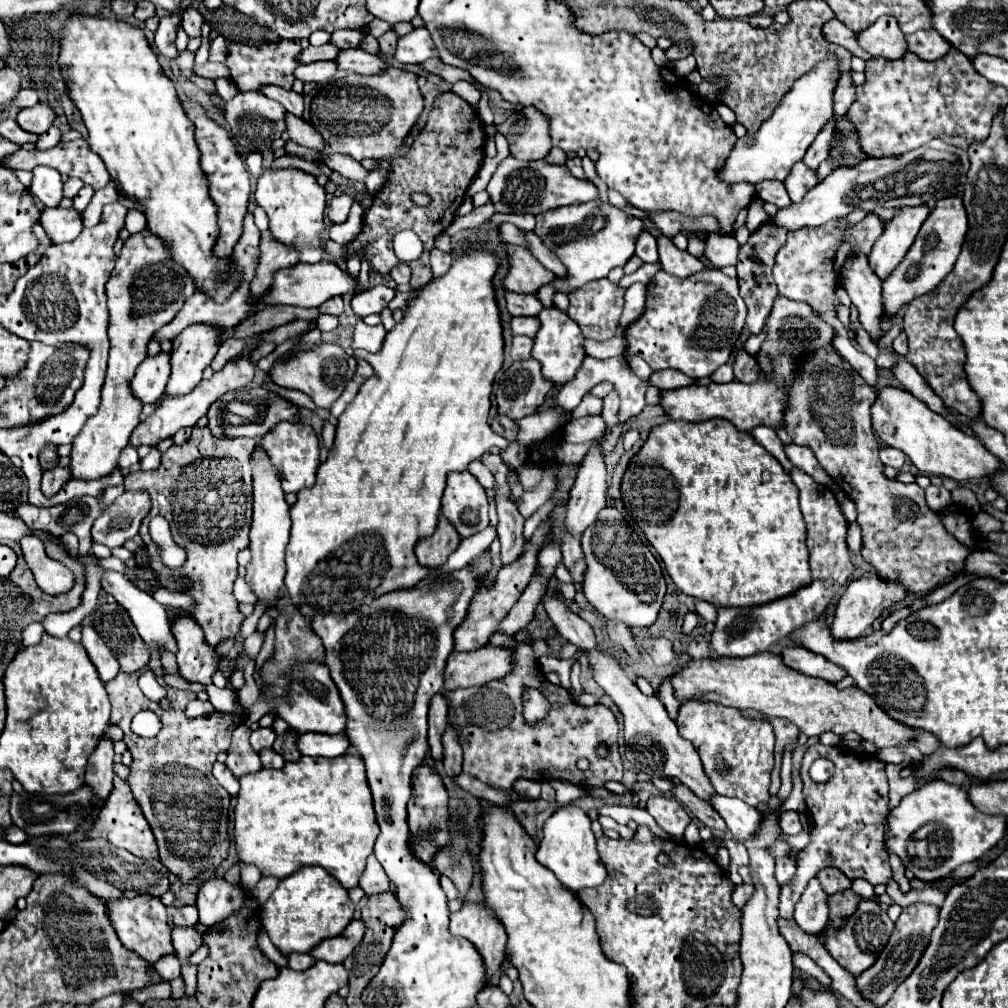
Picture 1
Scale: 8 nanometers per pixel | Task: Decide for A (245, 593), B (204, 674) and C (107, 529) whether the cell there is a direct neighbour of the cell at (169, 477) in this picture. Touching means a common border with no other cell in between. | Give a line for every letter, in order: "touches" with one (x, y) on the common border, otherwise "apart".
A: touches (232, 591)
B: touches (201, 629)
C: touches (149, 504)

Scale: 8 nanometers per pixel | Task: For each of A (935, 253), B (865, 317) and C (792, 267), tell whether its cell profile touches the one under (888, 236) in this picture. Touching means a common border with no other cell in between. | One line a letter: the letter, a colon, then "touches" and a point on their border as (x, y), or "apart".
A: touches (908, 249)
B: touches (873, 270)
C: touches (877, 238)

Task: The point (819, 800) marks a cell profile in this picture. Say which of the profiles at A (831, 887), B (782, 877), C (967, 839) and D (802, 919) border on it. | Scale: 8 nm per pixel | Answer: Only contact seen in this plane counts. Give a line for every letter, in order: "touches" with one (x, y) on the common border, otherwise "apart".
A: touches (836, 868)
B: touches (792, 877)
C: touches (885, 845)
D: touches (801, 896)

